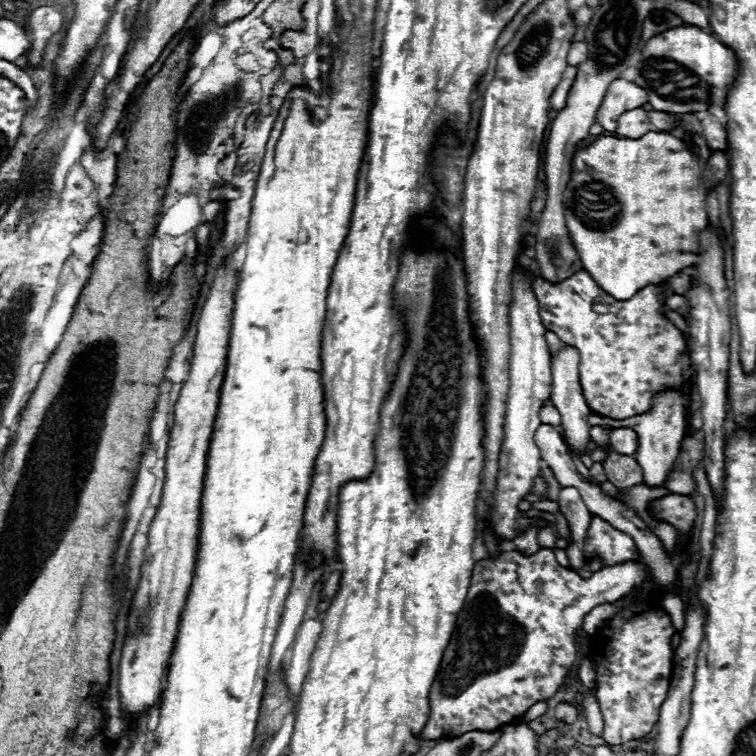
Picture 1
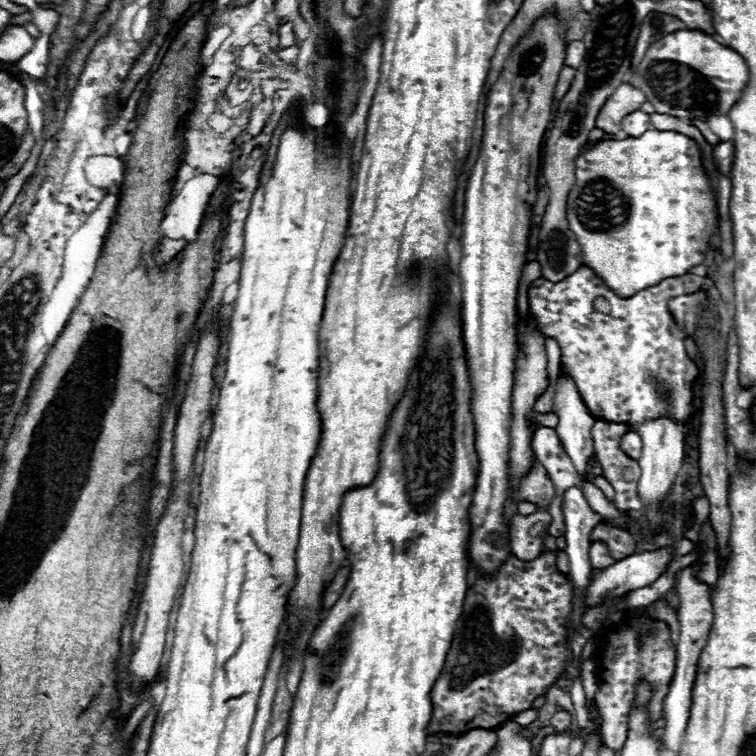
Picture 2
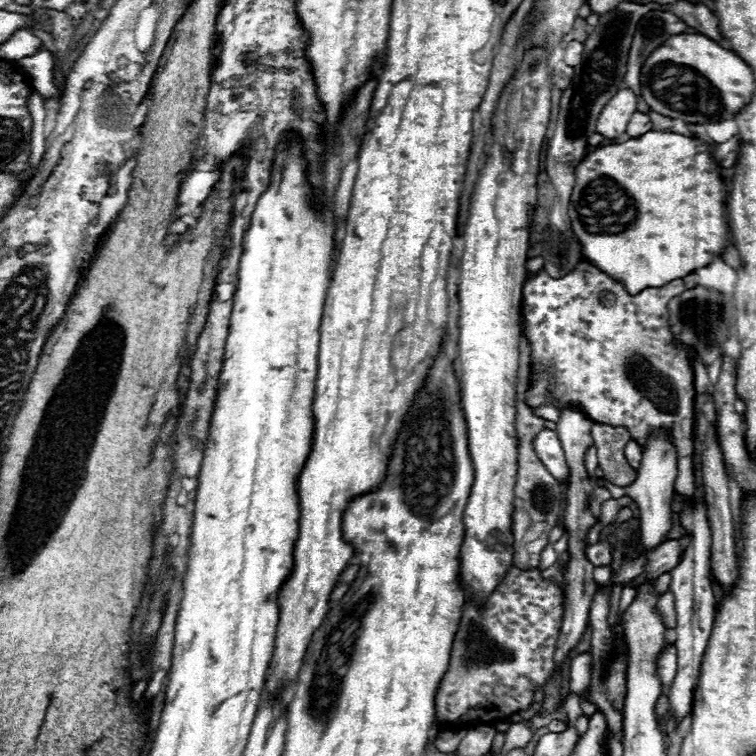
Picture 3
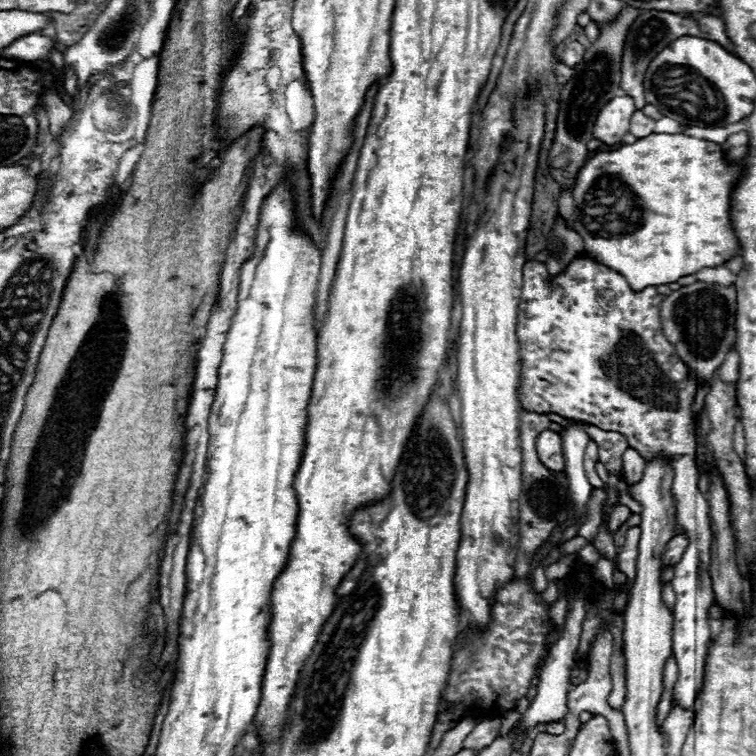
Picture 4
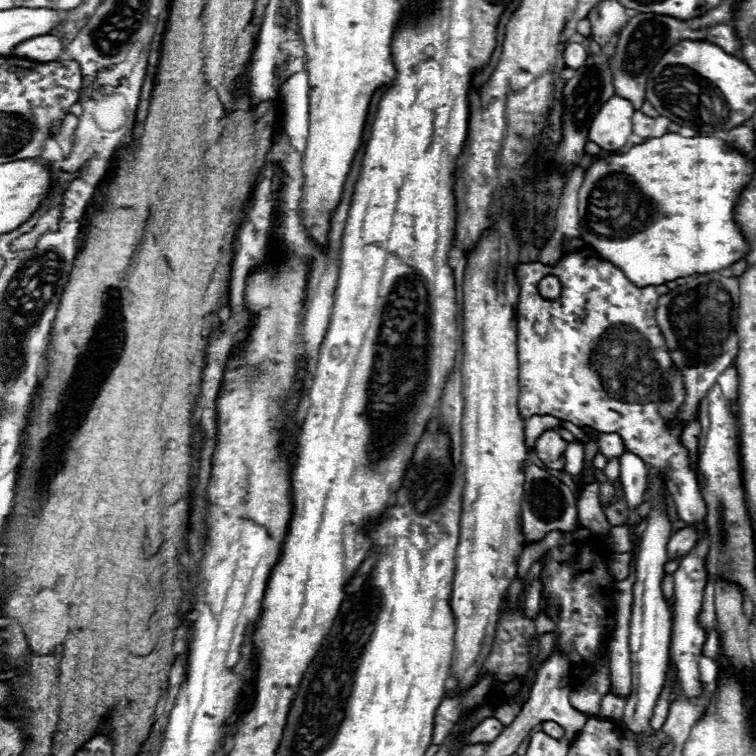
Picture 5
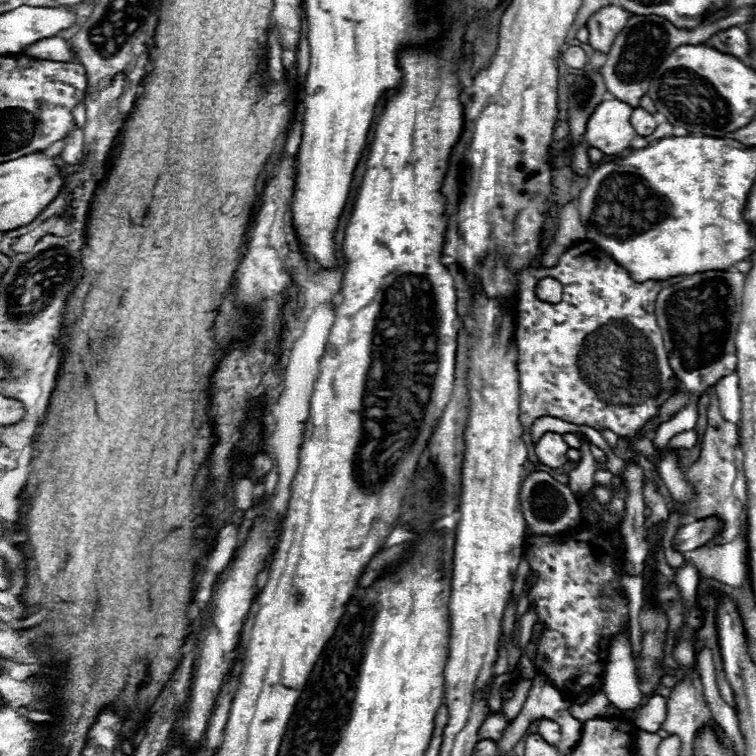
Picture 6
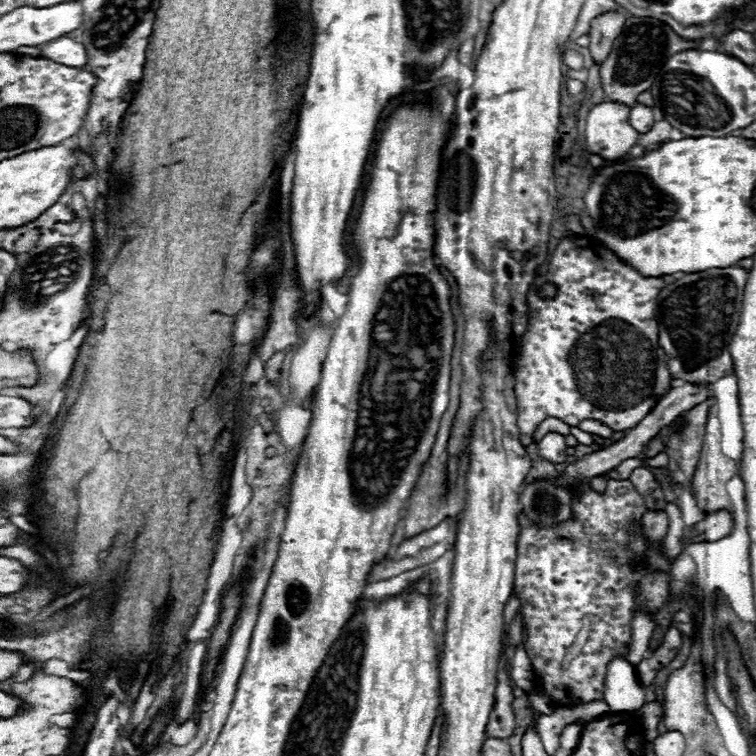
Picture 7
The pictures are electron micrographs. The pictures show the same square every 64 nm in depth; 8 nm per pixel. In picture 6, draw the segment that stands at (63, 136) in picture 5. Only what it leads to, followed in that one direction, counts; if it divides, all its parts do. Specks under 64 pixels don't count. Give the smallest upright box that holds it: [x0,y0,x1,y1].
[62,126,84,164]

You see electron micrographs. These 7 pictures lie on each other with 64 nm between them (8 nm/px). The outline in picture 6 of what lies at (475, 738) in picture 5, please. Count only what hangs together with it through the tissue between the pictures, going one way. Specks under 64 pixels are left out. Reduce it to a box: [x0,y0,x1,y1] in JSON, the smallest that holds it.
[480,712,510,740]

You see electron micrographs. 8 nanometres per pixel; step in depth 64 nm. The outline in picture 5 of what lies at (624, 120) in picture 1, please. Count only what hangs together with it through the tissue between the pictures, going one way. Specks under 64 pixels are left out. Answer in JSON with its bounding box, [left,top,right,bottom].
[632,110,654,138]

